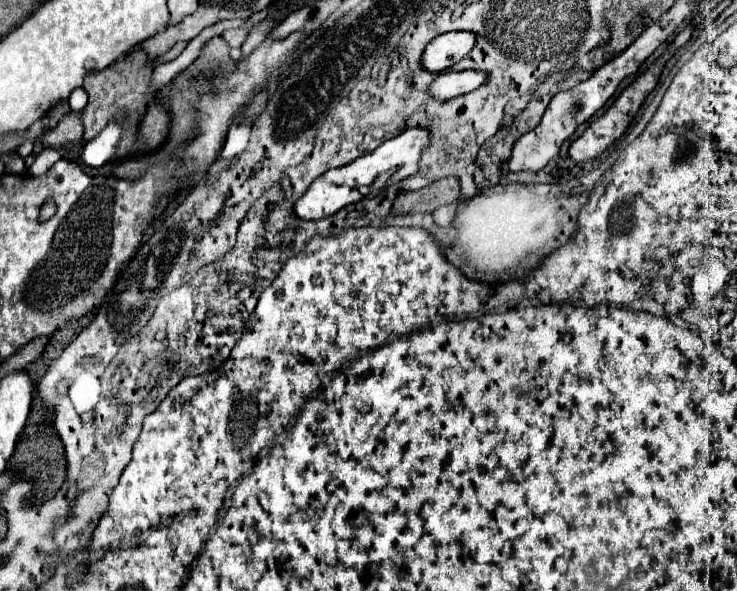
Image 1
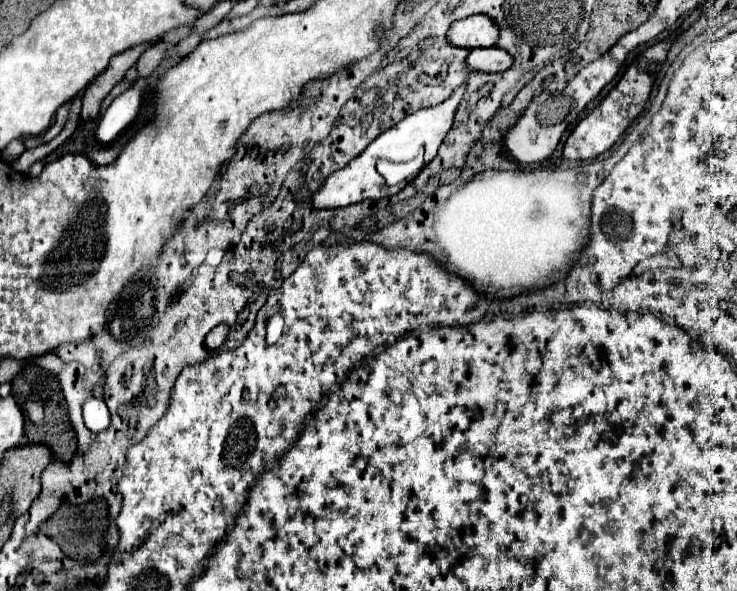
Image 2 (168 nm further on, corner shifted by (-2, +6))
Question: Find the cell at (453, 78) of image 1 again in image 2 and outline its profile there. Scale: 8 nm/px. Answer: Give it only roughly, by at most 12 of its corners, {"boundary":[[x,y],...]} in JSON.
{"boundary":[[497,46],[473,48],[467,66],[503,72],[513,56]]}

